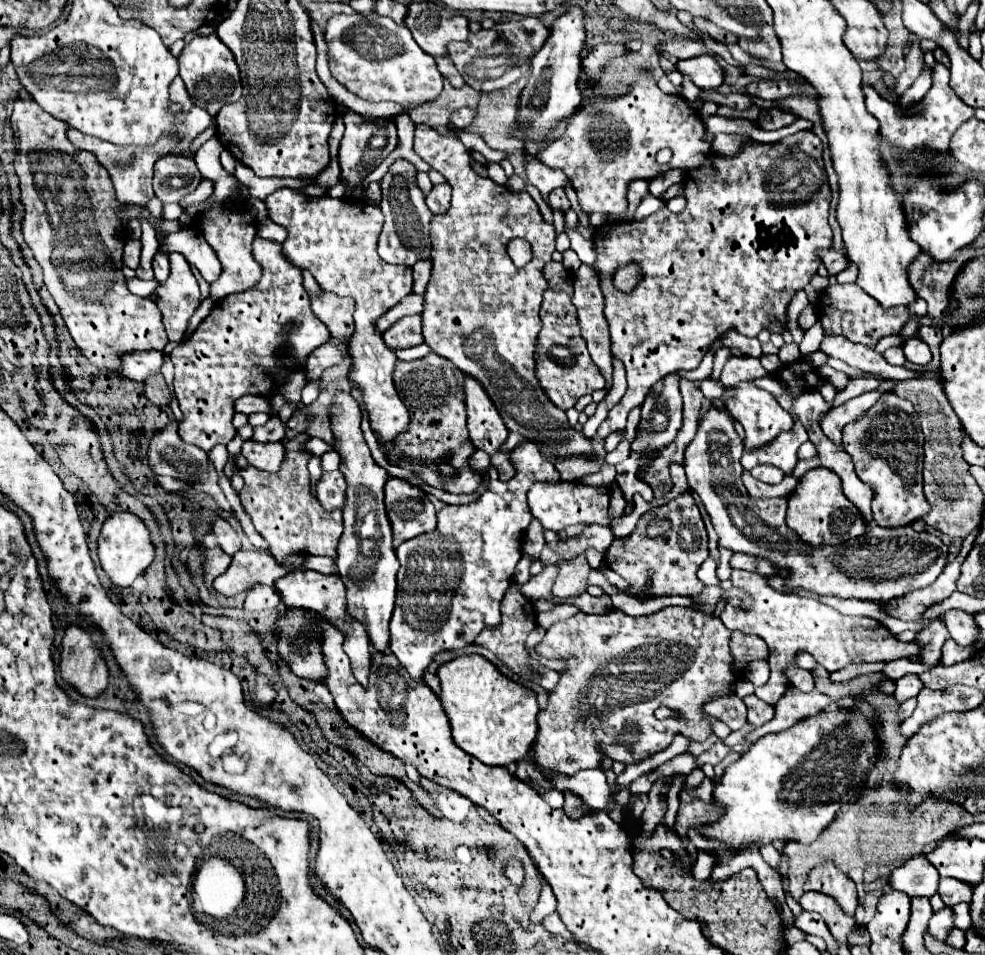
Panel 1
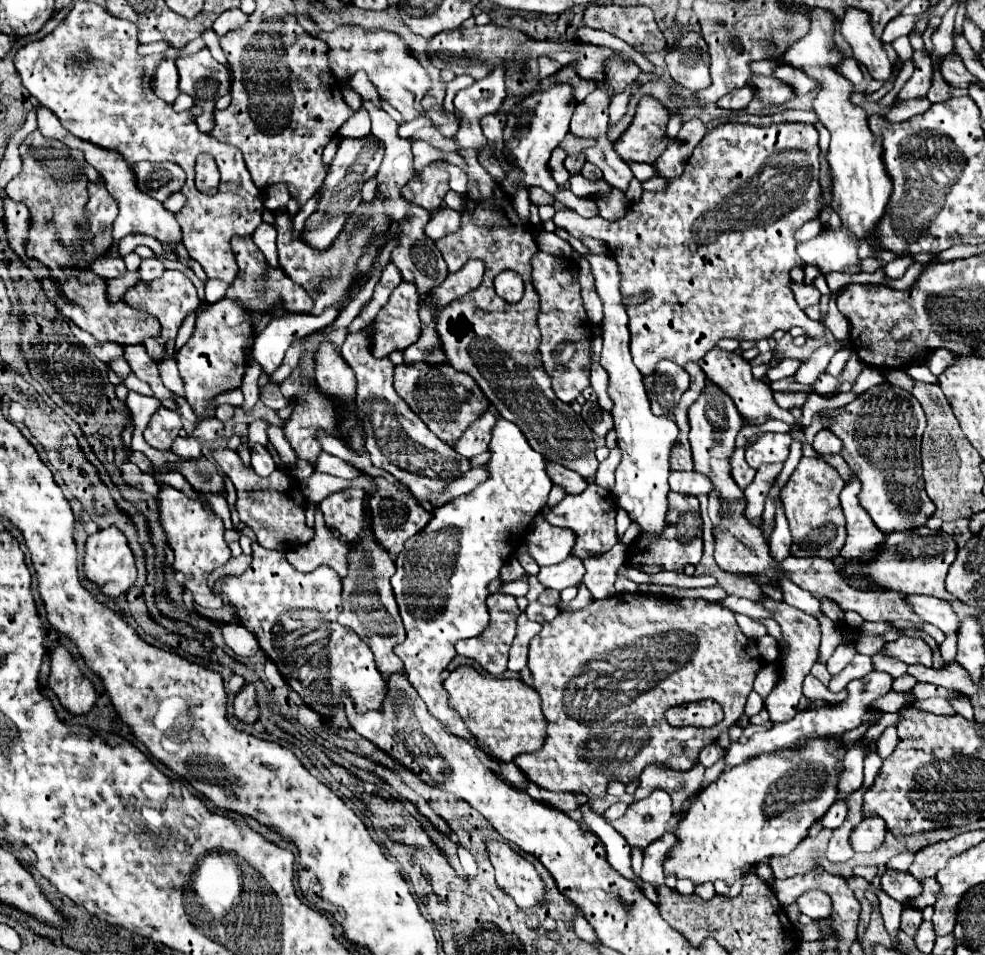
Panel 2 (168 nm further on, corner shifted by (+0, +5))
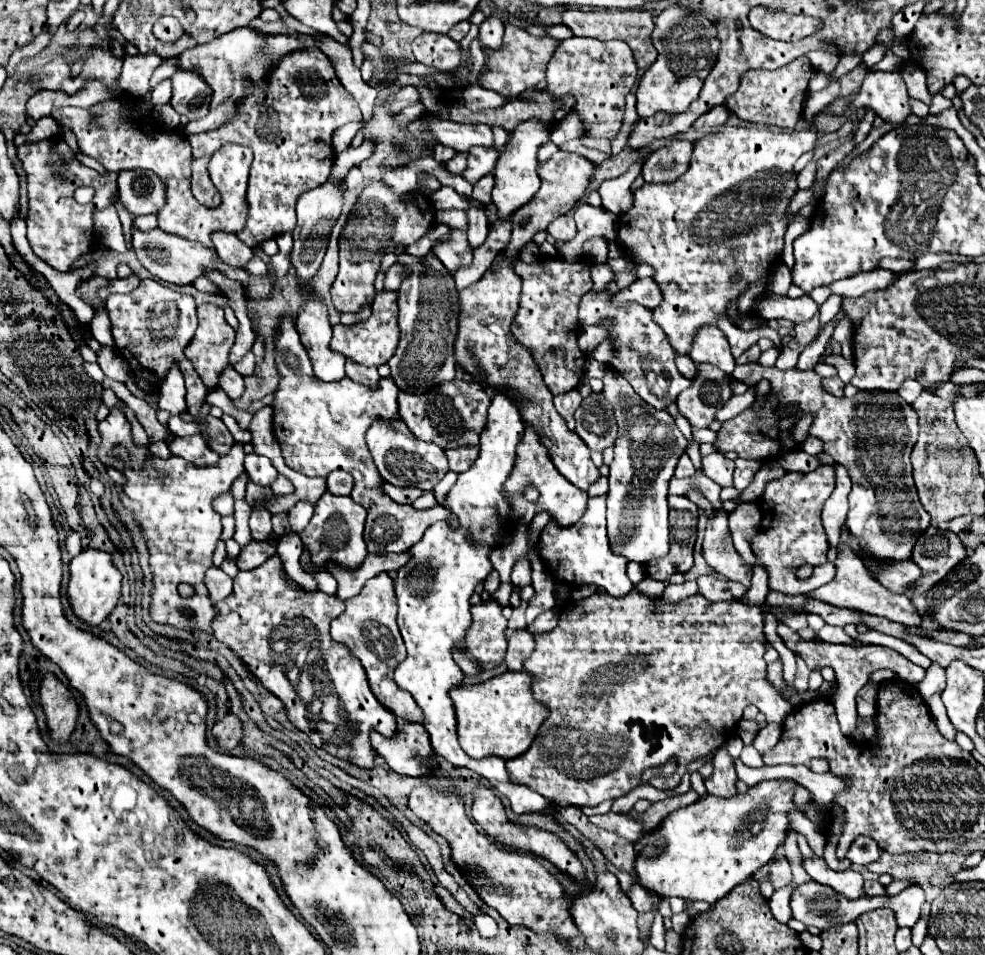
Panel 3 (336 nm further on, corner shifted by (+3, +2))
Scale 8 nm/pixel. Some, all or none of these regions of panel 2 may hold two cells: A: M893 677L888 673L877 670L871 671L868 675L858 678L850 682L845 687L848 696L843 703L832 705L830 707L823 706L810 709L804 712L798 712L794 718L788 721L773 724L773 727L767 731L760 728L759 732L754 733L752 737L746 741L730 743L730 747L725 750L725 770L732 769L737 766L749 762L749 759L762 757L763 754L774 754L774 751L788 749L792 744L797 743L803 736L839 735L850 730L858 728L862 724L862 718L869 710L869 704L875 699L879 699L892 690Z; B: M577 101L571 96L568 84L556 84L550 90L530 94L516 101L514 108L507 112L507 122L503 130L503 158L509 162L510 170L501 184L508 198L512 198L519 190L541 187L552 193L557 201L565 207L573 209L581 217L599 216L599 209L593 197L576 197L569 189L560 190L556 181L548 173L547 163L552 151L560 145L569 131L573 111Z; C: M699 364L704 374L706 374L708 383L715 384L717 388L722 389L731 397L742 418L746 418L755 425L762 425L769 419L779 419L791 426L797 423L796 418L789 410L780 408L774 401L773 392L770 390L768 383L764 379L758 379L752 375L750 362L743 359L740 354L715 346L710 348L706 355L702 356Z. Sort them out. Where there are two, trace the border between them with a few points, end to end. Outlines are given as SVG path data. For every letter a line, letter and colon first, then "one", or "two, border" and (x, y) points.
A: one
B: one
C: one

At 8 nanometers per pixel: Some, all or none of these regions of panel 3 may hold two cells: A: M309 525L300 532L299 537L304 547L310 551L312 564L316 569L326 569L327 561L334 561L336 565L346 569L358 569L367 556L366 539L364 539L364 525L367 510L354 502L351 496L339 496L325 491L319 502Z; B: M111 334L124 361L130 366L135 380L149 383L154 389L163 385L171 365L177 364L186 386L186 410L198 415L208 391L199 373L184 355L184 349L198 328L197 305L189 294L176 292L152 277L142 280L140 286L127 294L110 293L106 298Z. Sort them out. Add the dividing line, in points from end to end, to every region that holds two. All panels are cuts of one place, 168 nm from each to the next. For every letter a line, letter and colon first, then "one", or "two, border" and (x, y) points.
A: one
B: one

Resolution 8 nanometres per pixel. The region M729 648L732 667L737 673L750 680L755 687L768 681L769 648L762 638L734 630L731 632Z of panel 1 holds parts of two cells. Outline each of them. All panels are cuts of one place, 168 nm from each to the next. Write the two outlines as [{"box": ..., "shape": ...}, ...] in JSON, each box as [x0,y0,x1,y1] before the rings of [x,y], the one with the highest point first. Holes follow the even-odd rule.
[{"box":[729,630,769,674],"shape":[[[734,630],[731,632],[729,648],[732,655],[732,667],[739,674],[743,673],[744,667],[752,660],[769,661],[769,648],[759,636]]]},{"box":[742,660,770,687],"shape":[[[752,660],[748,662],[748,665],[744,667],[742,676],[750,680],[755,687],[765,684],[770,677],[769,661]]]}]

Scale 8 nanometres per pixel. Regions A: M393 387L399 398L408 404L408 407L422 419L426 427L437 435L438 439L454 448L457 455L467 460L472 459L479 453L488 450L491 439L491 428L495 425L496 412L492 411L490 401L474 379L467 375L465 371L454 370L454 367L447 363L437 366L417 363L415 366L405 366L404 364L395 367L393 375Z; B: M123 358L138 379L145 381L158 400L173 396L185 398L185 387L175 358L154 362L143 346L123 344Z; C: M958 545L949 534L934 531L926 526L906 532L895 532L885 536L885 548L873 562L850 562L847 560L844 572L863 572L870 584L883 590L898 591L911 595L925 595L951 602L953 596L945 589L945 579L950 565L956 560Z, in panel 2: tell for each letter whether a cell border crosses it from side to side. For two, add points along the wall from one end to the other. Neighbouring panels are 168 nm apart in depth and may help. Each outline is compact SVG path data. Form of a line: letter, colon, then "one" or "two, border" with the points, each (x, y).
A: two, border (491, 409), (489, 408), (461, 434), (454, 443), (454, 447)
B: two, border (157, 363), (160, 380), (175, 395)
C: one

